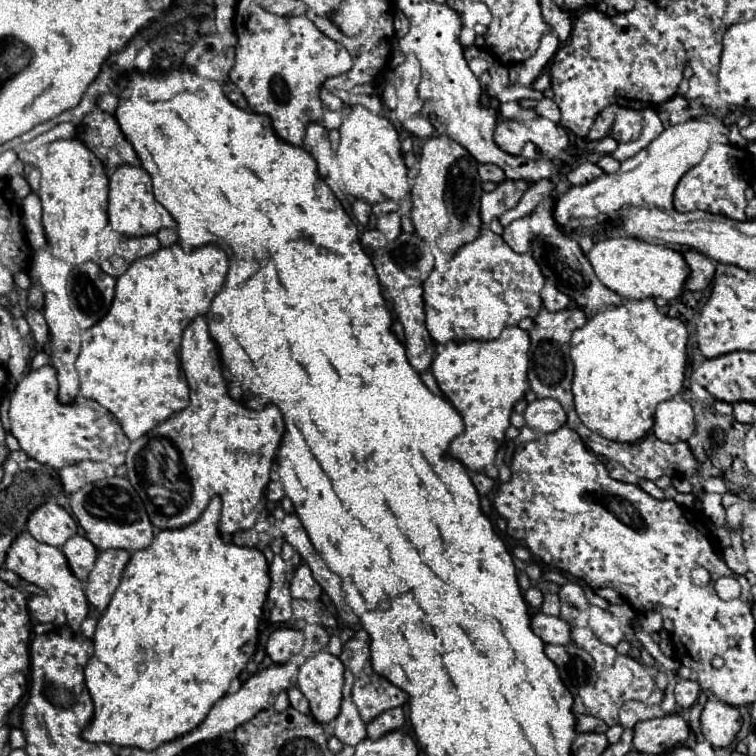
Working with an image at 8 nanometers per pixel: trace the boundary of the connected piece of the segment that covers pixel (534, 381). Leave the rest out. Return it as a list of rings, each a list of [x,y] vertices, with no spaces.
[[[566,307],[564,311],[546,311],[540,309],[540,315],[534,317],[534,327],[528,331],[530,335],[530,369],[528,369],[528,379],[530,379],[530,389],[538,397],[550,397],[560,401],[568,415],[568,427],[574,431],[582,429],[582,423],[578,415],[574,413],[574,403],[572,403],[572,361],[568,357],[568,345],[572,331],[576,327],[582,327],[586,323],[586,315],[580,307]]]

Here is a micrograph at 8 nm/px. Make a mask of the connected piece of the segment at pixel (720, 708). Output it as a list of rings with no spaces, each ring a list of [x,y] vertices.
[[[710,697],[704,703],[700,729],[714,747],[728,747],[740,731],[740,727],[742,717],[738,707],[728,707],[728,703],[720,703],[720,699],[716,697]]]

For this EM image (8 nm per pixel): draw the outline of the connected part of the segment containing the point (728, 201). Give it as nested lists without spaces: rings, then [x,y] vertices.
[[[712,143],[710,149],[706,151],[704,159],[692,167],[678,183],[676,195],[674,195],[674,207],[678,211],[710,211],[710,213],[722,213],[730,219],[746,221],[744,209],[746,209],[746,183],[744,175],[738,165],[752,165],[752,155],[748,149],[738,149],[732,145],[722,145],[722,143]]]

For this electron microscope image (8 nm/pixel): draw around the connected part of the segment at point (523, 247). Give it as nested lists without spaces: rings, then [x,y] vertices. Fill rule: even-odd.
[[[534,211],[528,217],[512,221],[510,225],[504,227],[502,237],[516,253],[528,253],[530,239],[541,234],[535,215],[536,212]]]

